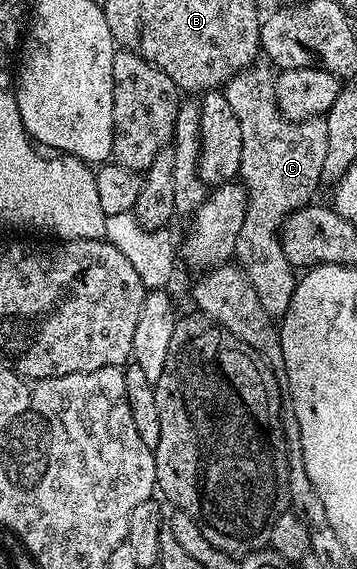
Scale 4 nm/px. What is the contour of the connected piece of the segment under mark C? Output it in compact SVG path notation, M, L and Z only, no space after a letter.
M250 65L238 71L223 88L231 110L235 117L239 117L239 134L243 137L243 161L239 179L245 188L245 216L233 253L236 266L244 271L255 293L259 295L259 301L263 301L263 309L269 316L280 317L287 313L298 281L295 269L287 261L287 257L283 257L281 223L295 209L306 206L312 200L309 198L316 193L317 186L323 183L323 160L327 158L327 125L321 117L296 121L285 118L275 101L274 72L268 66L257 66Z

